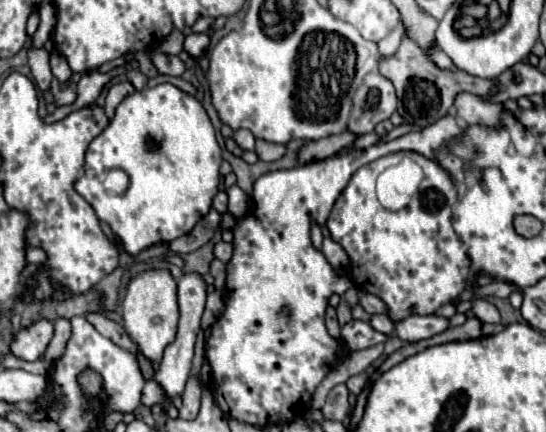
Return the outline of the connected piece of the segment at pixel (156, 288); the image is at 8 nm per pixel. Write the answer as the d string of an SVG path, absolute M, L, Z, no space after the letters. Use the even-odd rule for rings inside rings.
M145 270L131 278L127 284L127 294L123 298L123 328L131 336L131 340L139 346L141 354L151 362L159 364L163 358L163 350L173 342L177 334L177 282L169 270Z

